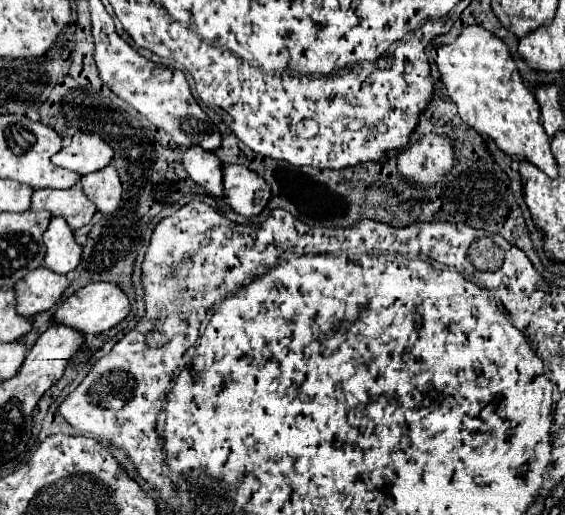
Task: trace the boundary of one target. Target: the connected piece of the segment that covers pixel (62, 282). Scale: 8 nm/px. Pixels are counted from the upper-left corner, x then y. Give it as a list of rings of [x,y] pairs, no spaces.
[[[38,267],[16,283],[16,311],[24,317],[34,317],[36,313],[48,311],[58,303],[68,287],[70,279],[66,275],[56,275],[54,271]]]

